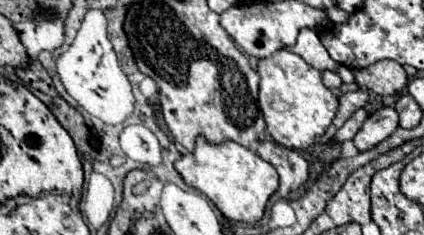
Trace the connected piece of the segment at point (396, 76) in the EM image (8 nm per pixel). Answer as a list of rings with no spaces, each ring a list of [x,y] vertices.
[[[380,60],[368,68],[356,72],[356,82],[380,96],[402,92],[408,84],[404,68],[394,60]]]

